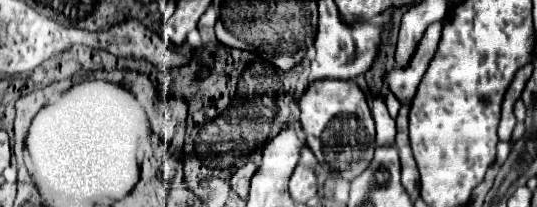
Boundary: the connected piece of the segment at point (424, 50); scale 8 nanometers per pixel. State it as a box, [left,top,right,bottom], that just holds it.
[385,23,441,105]

